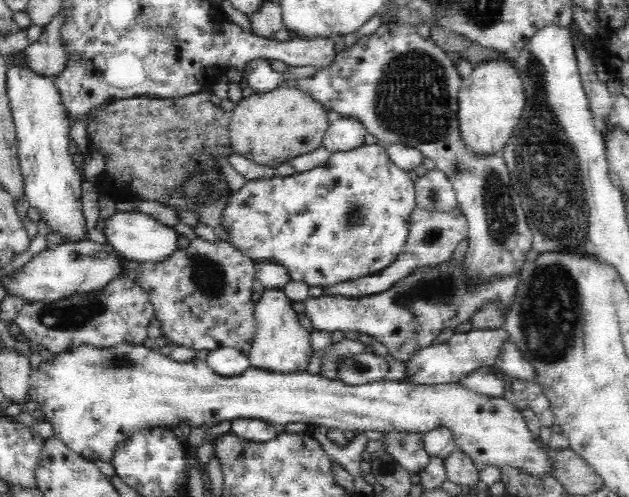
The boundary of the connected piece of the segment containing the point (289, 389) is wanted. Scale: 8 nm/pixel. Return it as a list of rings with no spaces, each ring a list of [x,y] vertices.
[[[123,341],[123,343],[117,343],[113,347],[95,347],[91,343],[81,343],[77,347],[69,347],[67,351],[54,352],[55,357],[53,361],[45,363],[42,361],[39,365],[39,369],[29,369],[29,387],[27,387],[27,395],[29,395],[30,401],[37,403],[45,421],[53,425],[53,431],[57,439],[60,439],[69,450],[79,454],[79,456],[85,458],[87,461],[109,461],[113,462],[114,455],[126,446],[126,443],[134,437],[135,434],[146,433],[146,431],[167,429],[174,430],[180,423],[189,424],[191,427],[211,427],[215,426],[221,421],[235,421],[236,419],[262,419],[267,423],[276,425],[277,423],[305,423],[310,424],[313,427],[323,426],[328,430],[338,429],[342,432],[349,431],[414,431],[415,433],[425,433],[433,429],[433,427],[448,427],[453,434],[456,447],[462,449],[475,464],[475,467],[481,471],[483,467],[487,465],[493,465],[495,467],[503,467],[503,465],[510,465],[511,467],[518,467],[523,471],[526,471],[529,475],[552,475],[551,466],[549,466],[549,460],[545,456],[545,452],[535,444],[535,437],[531,434],[528,425],[525,423],[521,412],[517,410],[512,403],[509,403],[504,397],[495,397],[491,395],[481,395],[471,391],[459,384],[437,384],[434,386],[422,386],[411,385],[411,382],[401,381],[376,381],[375,383],[366,383],[360,386],[345,385],[339,380],[329,379],[323,377],[319,373],[310,374],[307,371],[303,373],[293,374],[273,374],[271,372],[260,370],[249,366],[241,375],[238,376],[223,376],[217,375],[206,361],[199,359],[193,359],[190,362],[177,362],[171,360],[169,357],[156,352],[156,349],[147,348],[144,344],[129,343]]]

